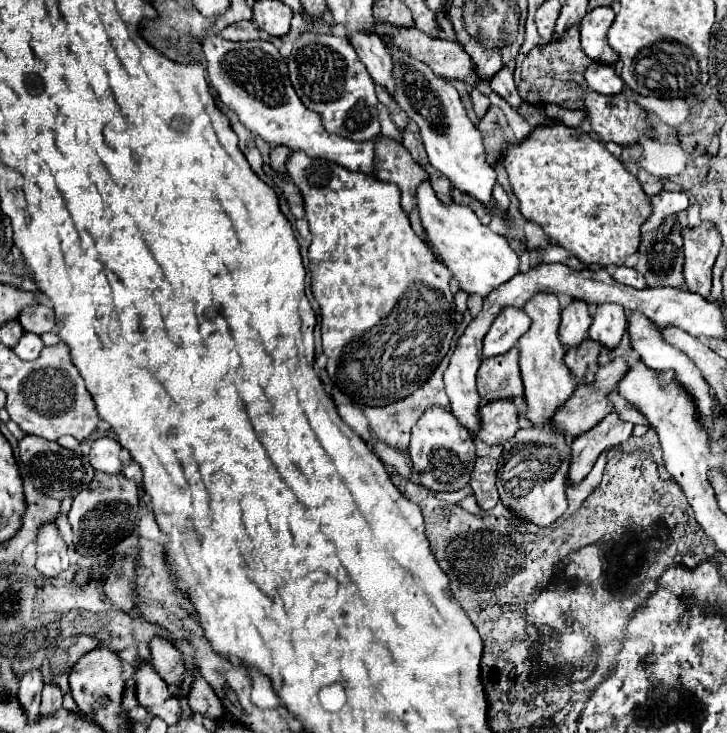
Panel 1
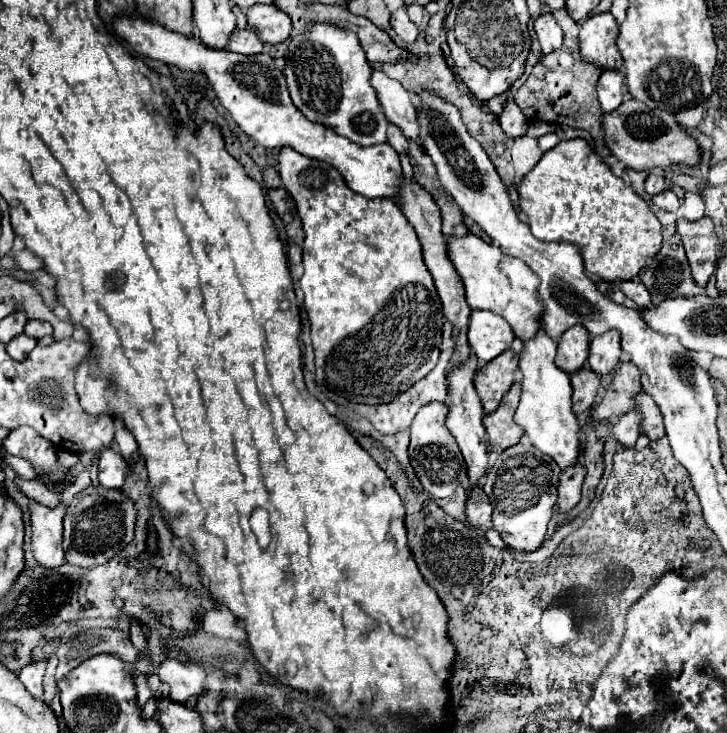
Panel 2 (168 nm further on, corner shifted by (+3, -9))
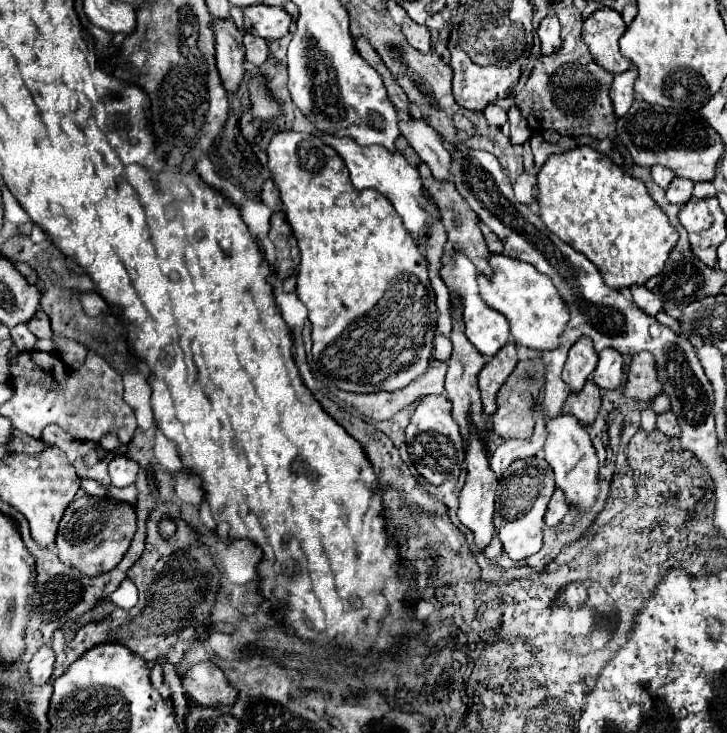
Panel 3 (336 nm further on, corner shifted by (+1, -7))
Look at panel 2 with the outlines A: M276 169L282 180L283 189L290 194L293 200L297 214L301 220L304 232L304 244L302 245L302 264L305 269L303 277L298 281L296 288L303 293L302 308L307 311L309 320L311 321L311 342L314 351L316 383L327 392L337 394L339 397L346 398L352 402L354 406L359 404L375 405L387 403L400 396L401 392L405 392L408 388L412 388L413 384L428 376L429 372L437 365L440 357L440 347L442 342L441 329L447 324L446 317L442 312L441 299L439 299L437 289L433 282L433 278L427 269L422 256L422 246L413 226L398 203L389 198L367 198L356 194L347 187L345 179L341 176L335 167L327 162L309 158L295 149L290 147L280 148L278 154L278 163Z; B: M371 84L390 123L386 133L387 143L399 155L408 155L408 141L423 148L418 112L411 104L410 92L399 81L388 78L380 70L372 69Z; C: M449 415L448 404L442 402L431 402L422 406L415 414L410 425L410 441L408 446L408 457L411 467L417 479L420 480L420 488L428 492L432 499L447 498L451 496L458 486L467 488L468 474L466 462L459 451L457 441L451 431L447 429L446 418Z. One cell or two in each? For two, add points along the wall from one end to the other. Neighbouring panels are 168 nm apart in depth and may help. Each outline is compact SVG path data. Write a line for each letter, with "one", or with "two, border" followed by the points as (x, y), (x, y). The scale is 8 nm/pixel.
A: one
B: two, border (390, 124), (392, 123), (396, 126), (407, 141)
C: one

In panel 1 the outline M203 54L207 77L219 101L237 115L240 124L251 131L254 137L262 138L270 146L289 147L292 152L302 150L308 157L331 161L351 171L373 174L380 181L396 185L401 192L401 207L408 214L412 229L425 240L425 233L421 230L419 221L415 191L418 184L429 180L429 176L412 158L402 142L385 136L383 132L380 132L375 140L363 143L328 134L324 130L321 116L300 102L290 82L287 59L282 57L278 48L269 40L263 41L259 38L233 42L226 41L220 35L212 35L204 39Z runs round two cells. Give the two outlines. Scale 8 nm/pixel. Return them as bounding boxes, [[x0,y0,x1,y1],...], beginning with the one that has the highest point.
[[203,35,373,174],[373,132,429,240]]

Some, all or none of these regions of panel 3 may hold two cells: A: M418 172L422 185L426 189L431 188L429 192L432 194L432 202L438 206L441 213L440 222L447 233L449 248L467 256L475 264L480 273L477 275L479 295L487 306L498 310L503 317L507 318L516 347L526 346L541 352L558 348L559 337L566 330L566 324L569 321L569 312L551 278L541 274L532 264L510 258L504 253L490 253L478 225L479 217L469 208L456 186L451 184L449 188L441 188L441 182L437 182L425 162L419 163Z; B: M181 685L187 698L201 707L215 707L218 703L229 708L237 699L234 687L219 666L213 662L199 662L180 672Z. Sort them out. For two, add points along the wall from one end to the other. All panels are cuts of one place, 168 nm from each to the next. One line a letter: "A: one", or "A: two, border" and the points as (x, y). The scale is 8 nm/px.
A: two, border (490, 253), (487, 260), (491, 267), (491, 272), (489, 274), (480, 273)
B: one

